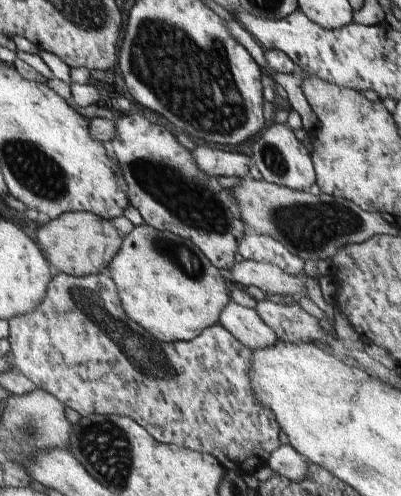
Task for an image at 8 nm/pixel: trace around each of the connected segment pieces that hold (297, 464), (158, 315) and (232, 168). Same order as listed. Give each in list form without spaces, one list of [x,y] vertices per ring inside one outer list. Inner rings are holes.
[[[284,444],[275,454],[272,454],[269,465],[276,473],[291,480],[306,480],[310,472],[310,461],[300,454],[292,444]]]
[[[146,223],[124,235],[124,246],[120,254],[112,260],[112,278],[118,284],[124,310],[140,326],[144,326],[152,336],[162,342],[192,341],[199,338],[208,328],[220,323],[222,312],[232,301],[230,284],[226,274],[192,240],[187,240],[174,232],[163,232]]]
[[[202,146],[193,151],[196,154],[196,160],[198,160],[198,166],[204,172],[208,172],[210,176],[240,178],[250,176],[254,159],[250,158],[248,154],[222,150],[222,148],[214,148],[214,146]]]

